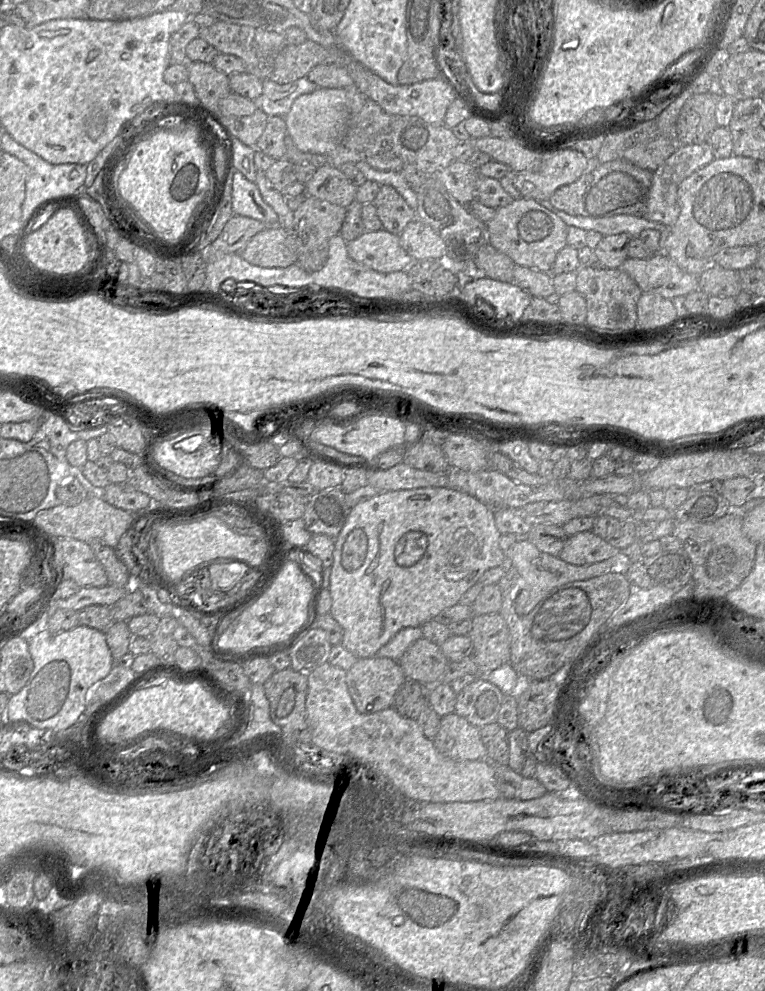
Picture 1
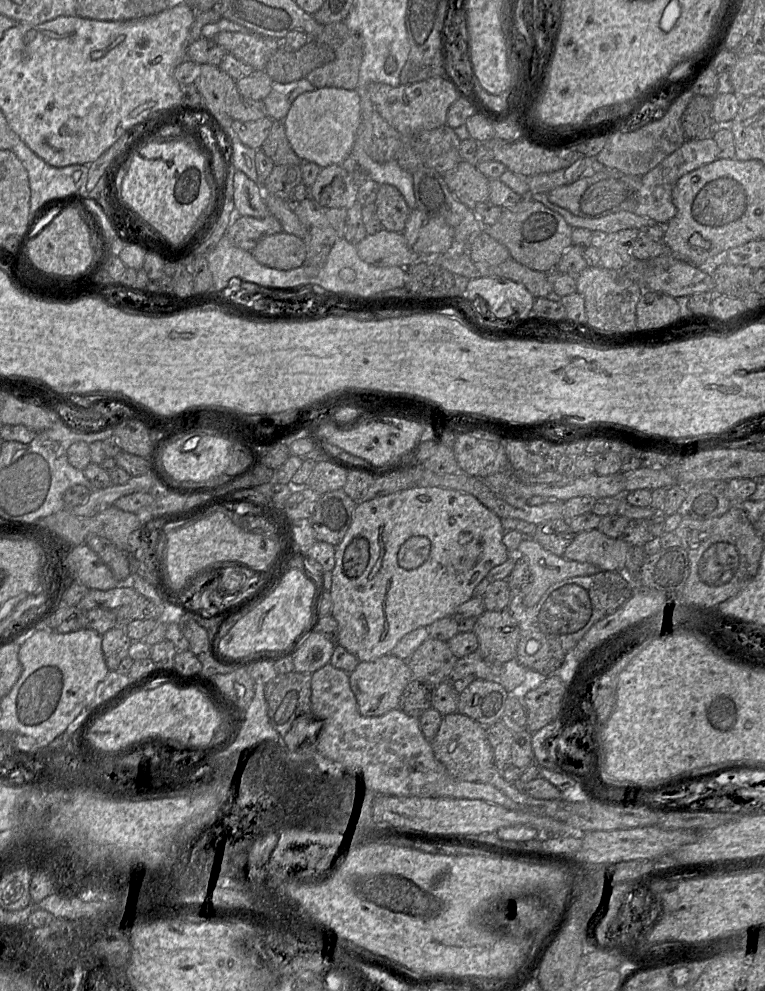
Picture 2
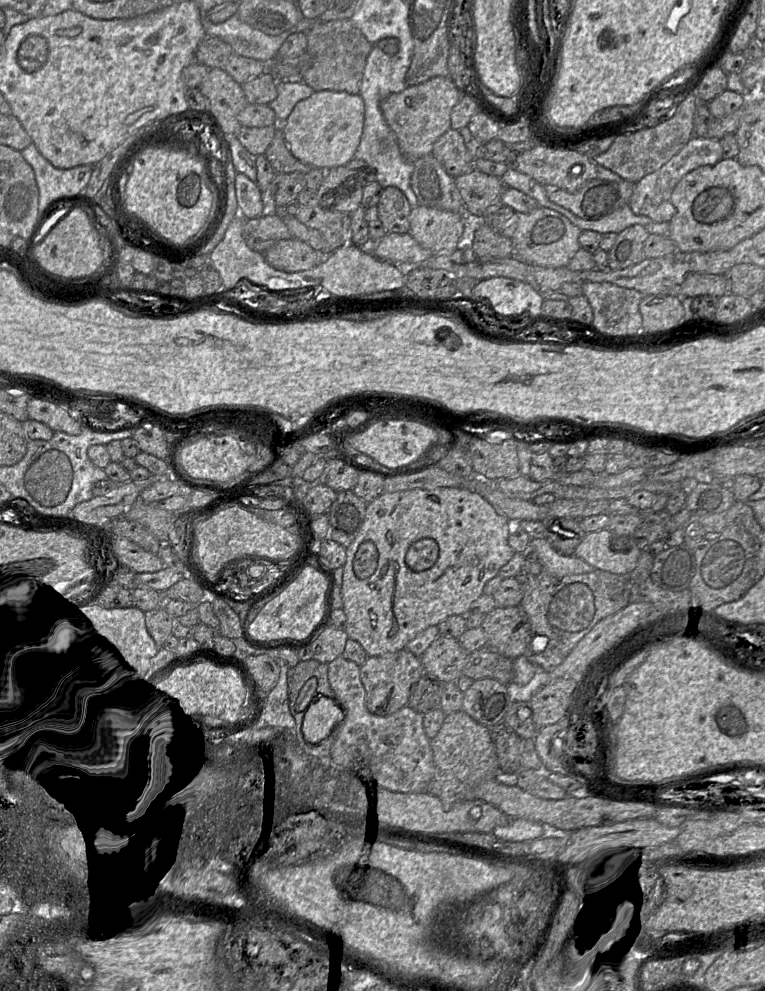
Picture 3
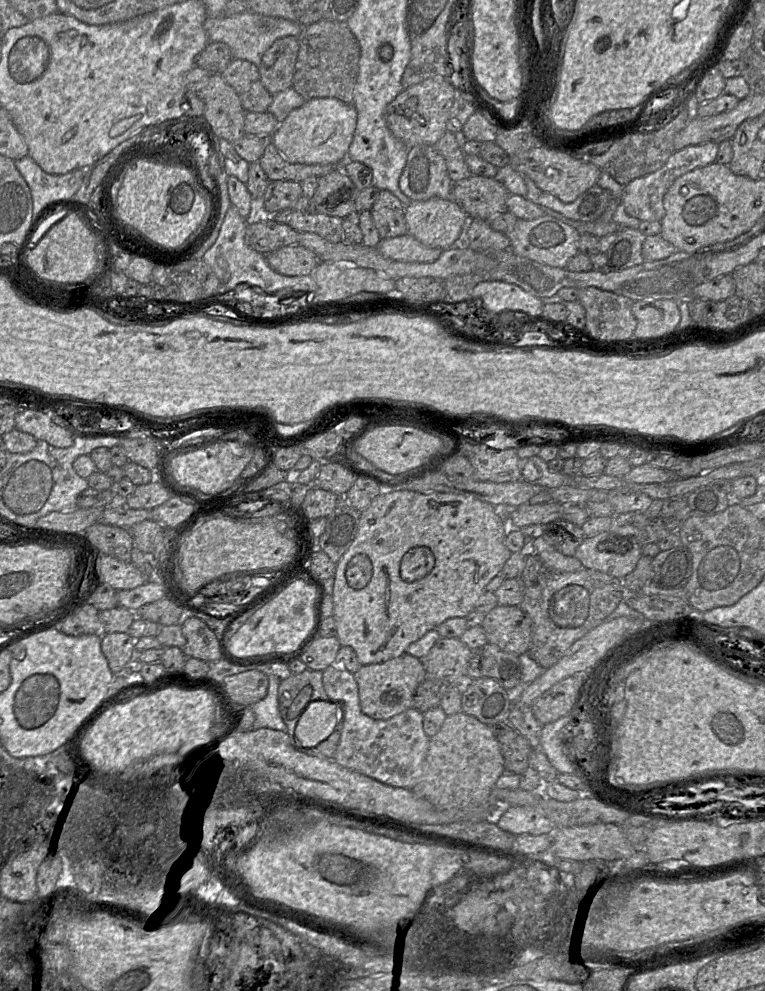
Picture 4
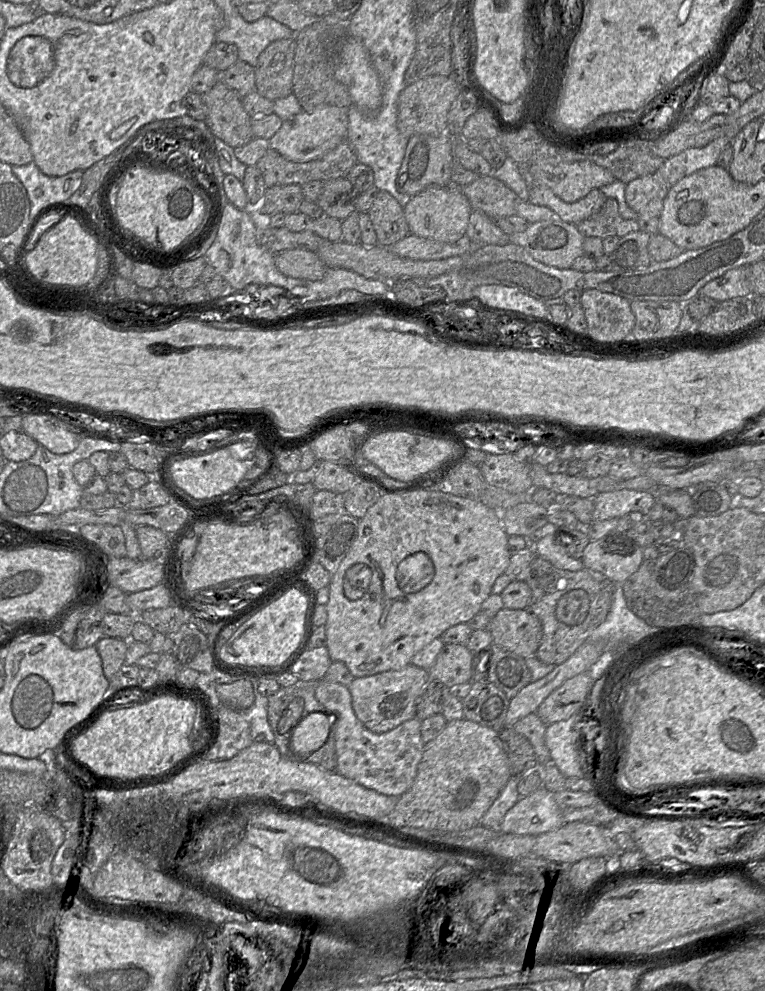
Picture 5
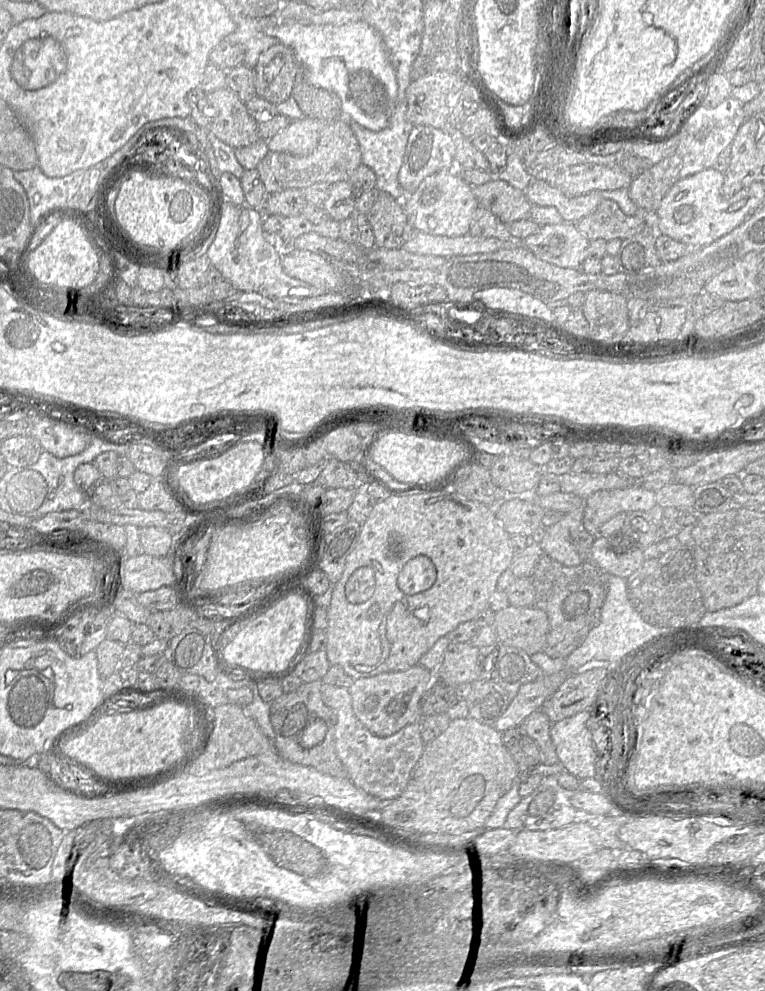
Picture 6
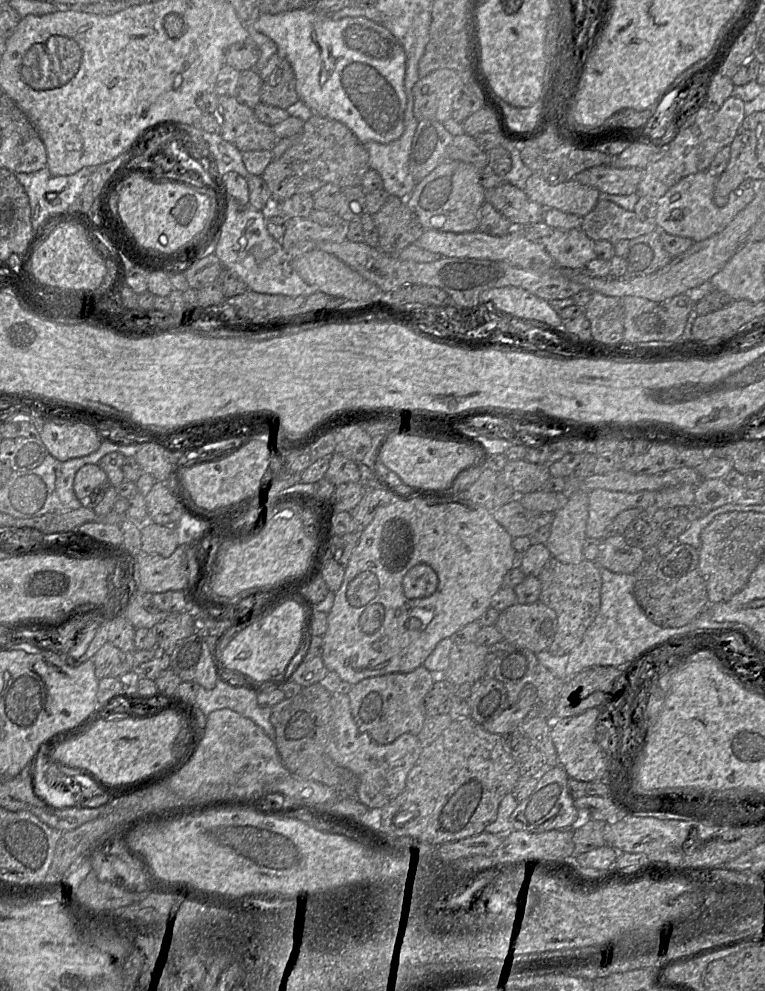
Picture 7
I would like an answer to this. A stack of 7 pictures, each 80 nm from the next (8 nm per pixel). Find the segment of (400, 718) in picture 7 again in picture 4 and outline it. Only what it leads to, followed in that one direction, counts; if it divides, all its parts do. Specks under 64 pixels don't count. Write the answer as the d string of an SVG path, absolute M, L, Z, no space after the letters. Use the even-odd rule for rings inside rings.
M408 653L384 663L360 666L355 673L362 712L373 719L389 719L412 706L418 685L427 678L422 661Z

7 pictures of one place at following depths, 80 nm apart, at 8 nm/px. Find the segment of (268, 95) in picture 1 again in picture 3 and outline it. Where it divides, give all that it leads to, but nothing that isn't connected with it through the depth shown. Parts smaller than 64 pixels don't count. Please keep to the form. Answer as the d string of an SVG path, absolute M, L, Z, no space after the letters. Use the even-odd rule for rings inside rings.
M277 81L277 97L268 105L276 114L278 123L283 123L294 106L301 100L310 97L314 90L305 82Z

